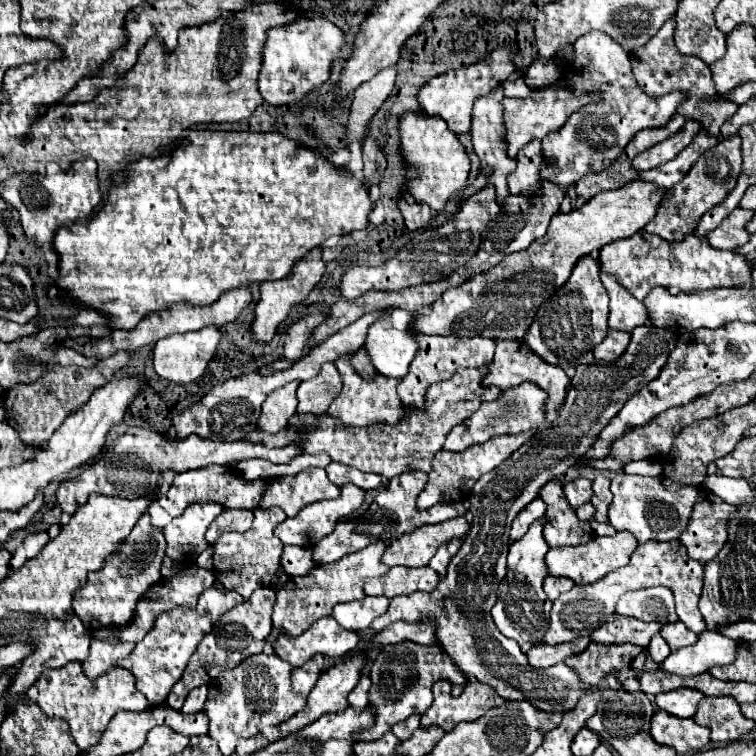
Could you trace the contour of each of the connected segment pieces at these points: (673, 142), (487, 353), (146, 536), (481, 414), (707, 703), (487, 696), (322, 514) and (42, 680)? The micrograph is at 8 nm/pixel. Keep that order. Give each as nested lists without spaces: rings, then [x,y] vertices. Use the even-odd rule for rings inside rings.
[[[687,120],[685,126],[679,132],[675,132],[673,136],[669,136],[661,144],[655,144],[653,148],[641,152],[633,160],[633,166],[637,170],[651,170],[651,168],[655,168],[655,166],[659,166],[659,164],[663,164],[667,160],[673,160],[693,140],[693,136],[699,130],[701,130],[701,124],[697,124],[695,120]]]
[[[415,336],[417,344],[419,344],[419,356],[415,356],[409,374],[401,380],[397,392],[399,398],[405,406],[413,406],[413,408],[423,408],[425,406],[425,392],[429,390],[431,384],[447,380],[449,376],[453,376],[459,368],[485,368],[493,362],[493,352],[495,352],[495,340],[489,338],[467,338],[467,340],[459,340],[453,336]]]
[[[143,514],[135,524],[129,538],[125,538],[115,554],[109,556],[109,562],[99,572],[89,572],[85,588],[79,588],[73,594],[73,610],[83,620],[87,630],[97,630],[103,624],[127,624],[133,618],[133,610],[141,594],[161,580],[159,568],[165,556],[165,538],[161,530],[151,530],[149,516]],[[125,568],[127,576],[125,578]]]
[[[523,382],[519,388],[501,392],[497,400],[483,402],[481,408],[473,416],[469,416],[469,420],[461,422],[457,428],[453,428],[447,434],[445,450],[461,452],[471,444],[487,442],[491,436],[497,436],[497,434],[521,434],[525,430],[535,430],[541,422],[545,422],[545,414],[543,414],[545,398],[547,394],[541,388],[537,388],[533,382]]]
[[[733,698],[701,700],[693,720],[699,726],[709,728],[711,740],[719,742],[719,744],[737,742],[755,728],[755,722],[741,714],[741,708]]]
[[[439,680],[433,684],[433,704],[429,712],[421,716],[421,726],[427,728],[431,724],[441,726],[445,732],[449,732],[457,722],[473,722],[479,720],[489,708],[507,704],[505,698],[501,698],[491,686],[481,684],[477,680],[471,680],[461,696],[451,694],[451,682]]]
[[[353,484],[341,486],[341,496],[337,500],[321,500],[313,502],[293,518],[283,520],[275,528],[275,536],[283,544],[297,544],[297,546],[313,546],[319,538],[327,536],[335,522],[349,516],[357,510],[363,502],[365,492]]]
[[[69,662],[63,668],[45,670],[37,680],[37,688],[39,688],[39,698],[37,698],[39,708],[47,716],[61,716],[63,720],[67,720],[71,736],[81,750],[87,750],[99,742],[109,720],[117,712],[123,710],[145,712],[145,708],[151,708],[149,700],[145,700],[145,696],[137,692],[133,674],[121,666],[111,668],[105,676],[97,680],[89,680],[81,672],[81,662]]]

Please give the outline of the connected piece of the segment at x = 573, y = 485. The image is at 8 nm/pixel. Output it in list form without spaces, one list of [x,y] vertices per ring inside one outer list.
[[[575,478],[575,480],[571,480],[571,482],[567,482],[563,486],[563,492],[565,492],[567,502],[573,508],[579,508],[581,504],[589,502],[589,498],[591,498],[591,492],[593,492],[591,490],[591,480],[587,480],[587,478]]]

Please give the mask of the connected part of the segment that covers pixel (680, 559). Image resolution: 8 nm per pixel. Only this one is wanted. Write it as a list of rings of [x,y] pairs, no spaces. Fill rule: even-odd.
[[[649,540],[641,546],[637,546],[637,550],[633,552],[627,566],[609,572],[609,576],[605,576],[593,584],[575,586],[571,592],[565,592],[563,596],[559,596],[551,610],[551,620],[549,620],[549,628],[545,632],[545,640],[541,640],[541,642],[543,644],[561,644],[561,642],[571,642],[581,636],[589,636],[615,612],[615,604],[625,592],[641,590],[641,588],[649,588],[649,586],[667,586],[675,596],[675,608],[677,608],[679,620],[697,634],[701,634],[705,630],[705,622],[697,608],[701,588],[703,588],[703,566],[697,560],[691,560],[687,556],[685,546],[679,540],[671,540],[671,542]]]

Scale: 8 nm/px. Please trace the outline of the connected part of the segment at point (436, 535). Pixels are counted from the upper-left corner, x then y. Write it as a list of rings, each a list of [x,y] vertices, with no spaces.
[[[465,514],[453,520],[445,520],[441,524],[425,524],[411,532],[405,532],[399,540],[391,542],[381,560],[387,566],[427,566],[427,562],[433,558],[441,544],[463,538],[469,528],[471,524],[467,522]]]

